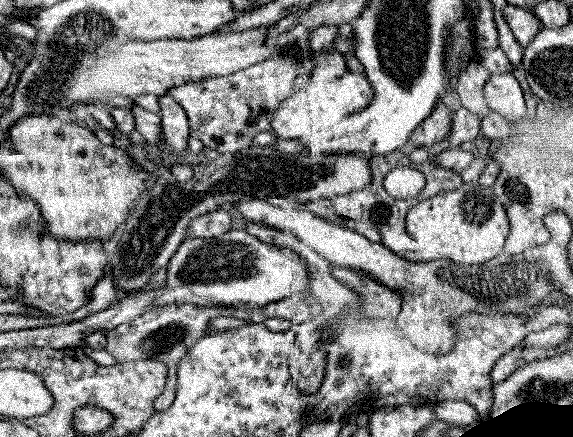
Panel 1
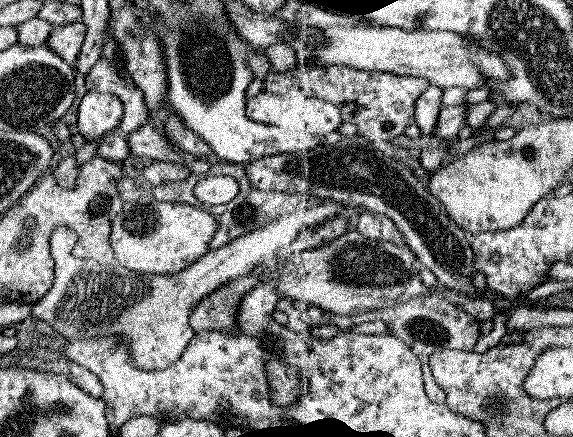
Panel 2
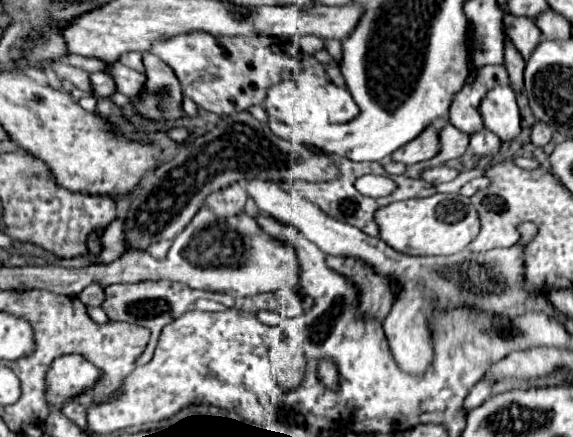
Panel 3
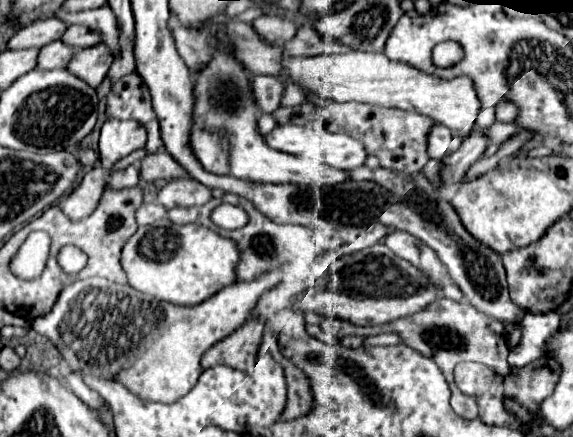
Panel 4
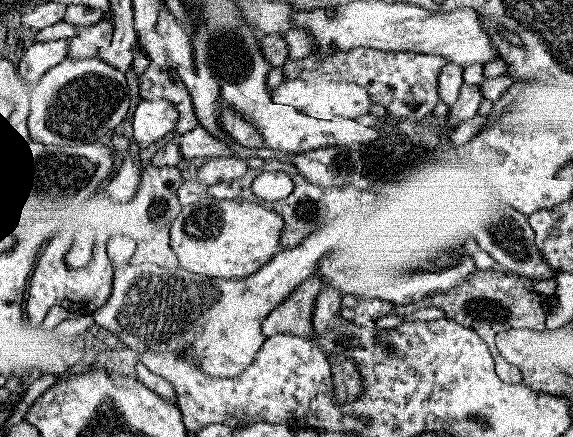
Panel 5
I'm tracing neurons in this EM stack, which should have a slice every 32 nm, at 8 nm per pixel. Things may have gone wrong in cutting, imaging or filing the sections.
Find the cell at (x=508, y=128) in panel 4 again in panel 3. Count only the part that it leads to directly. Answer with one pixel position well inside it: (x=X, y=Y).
(x=102, y=86)

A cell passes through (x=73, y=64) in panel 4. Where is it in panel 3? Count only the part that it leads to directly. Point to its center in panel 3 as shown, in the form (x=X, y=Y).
(x=521, y=32)

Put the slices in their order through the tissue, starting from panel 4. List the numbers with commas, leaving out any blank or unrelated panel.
4, 5, 2, 1, 3

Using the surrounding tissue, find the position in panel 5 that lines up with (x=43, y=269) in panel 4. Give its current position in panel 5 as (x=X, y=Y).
(x=93, y=260)

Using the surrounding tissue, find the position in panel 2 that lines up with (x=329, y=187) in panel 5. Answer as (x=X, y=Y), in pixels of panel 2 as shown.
(x=273, y=193)

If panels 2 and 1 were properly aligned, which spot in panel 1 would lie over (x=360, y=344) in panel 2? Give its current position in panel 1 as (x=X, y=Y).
(x=241, y=340)

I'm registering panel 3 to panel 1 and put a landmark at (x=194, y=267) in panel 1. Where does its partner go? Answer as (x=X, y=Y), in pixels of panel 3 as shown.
(x=197, y=249)

